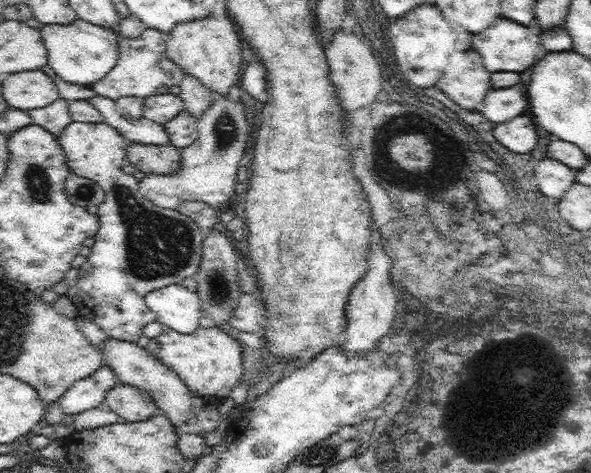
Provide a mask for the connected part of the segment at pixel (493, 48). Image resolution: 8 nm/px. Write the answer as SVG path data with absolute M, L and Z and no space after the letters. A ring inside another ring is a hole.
M504 17L499 18L484 32L474 34L472 46L482 56L482 62L488 72L500 72L500 70L522 72L536 62L536 51L540 44L539 34L540 28L534 20L529 25L523 25Z

